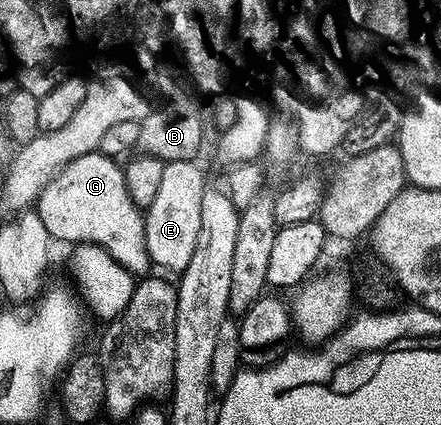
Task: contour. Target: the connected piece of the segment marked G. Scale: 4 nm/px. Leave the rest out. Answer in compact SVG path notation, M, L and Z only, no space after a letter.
M98 152L77 156L77 160L65 164L61 172L57 172L57 176L49 180L49 184L45 184L37 199L37 211L41 222L45 224L49 238L56 243L59 241L99 246L131 276L143 276L152 269L151 258L146 251L144 215L129 200L123 179L123 166L116 159L108 158L106 154Z

